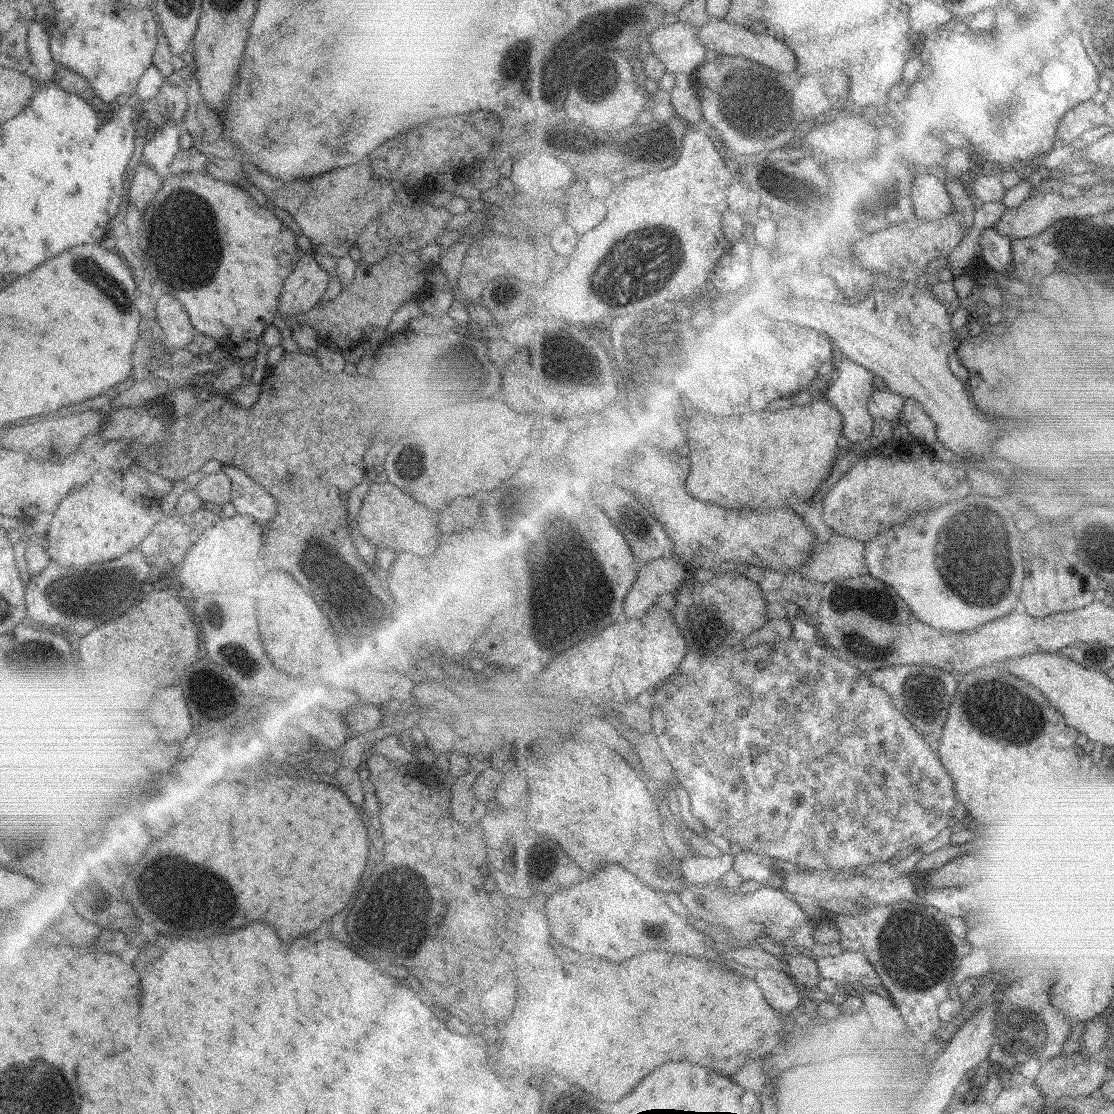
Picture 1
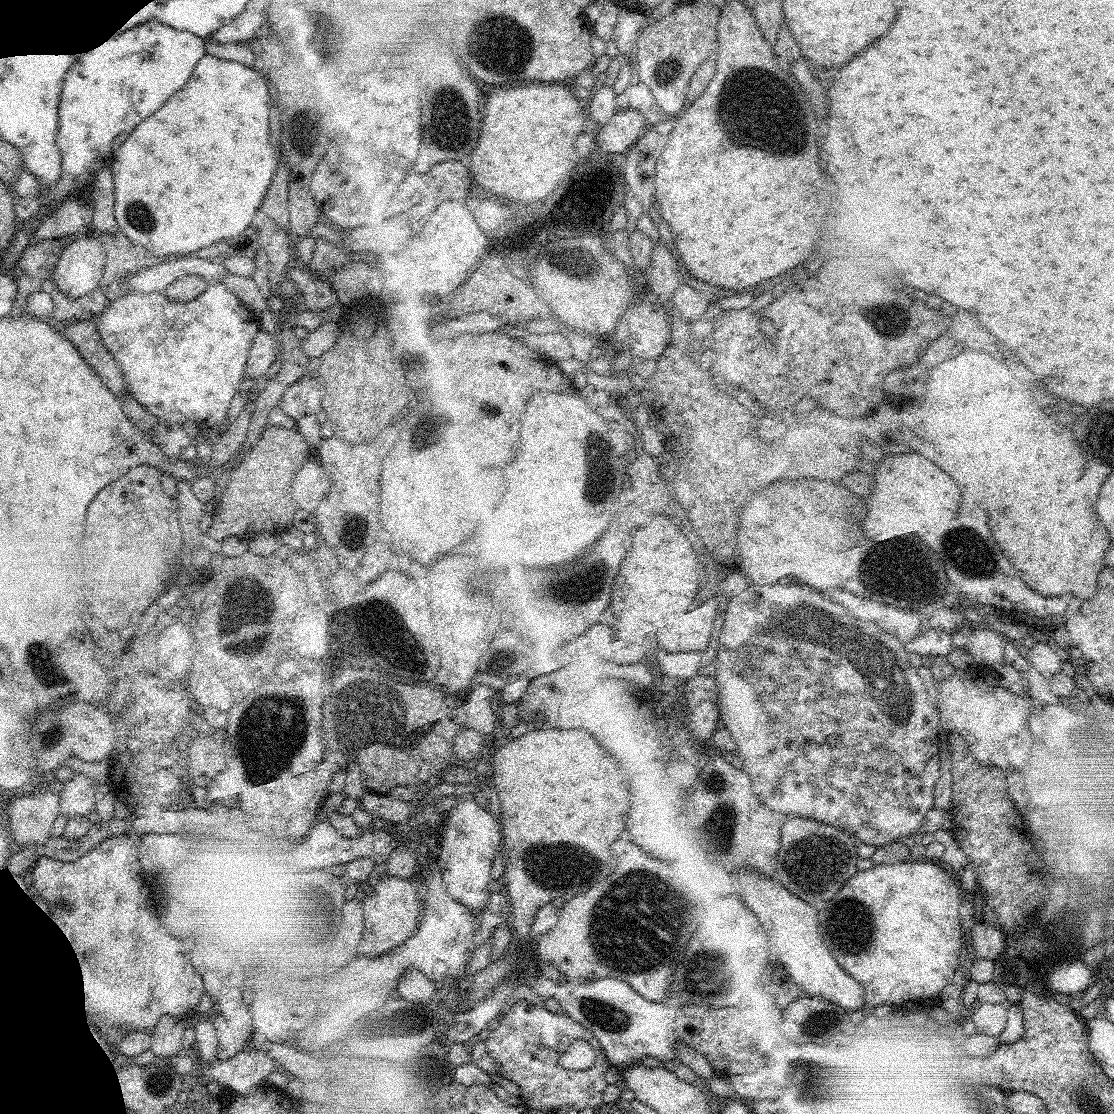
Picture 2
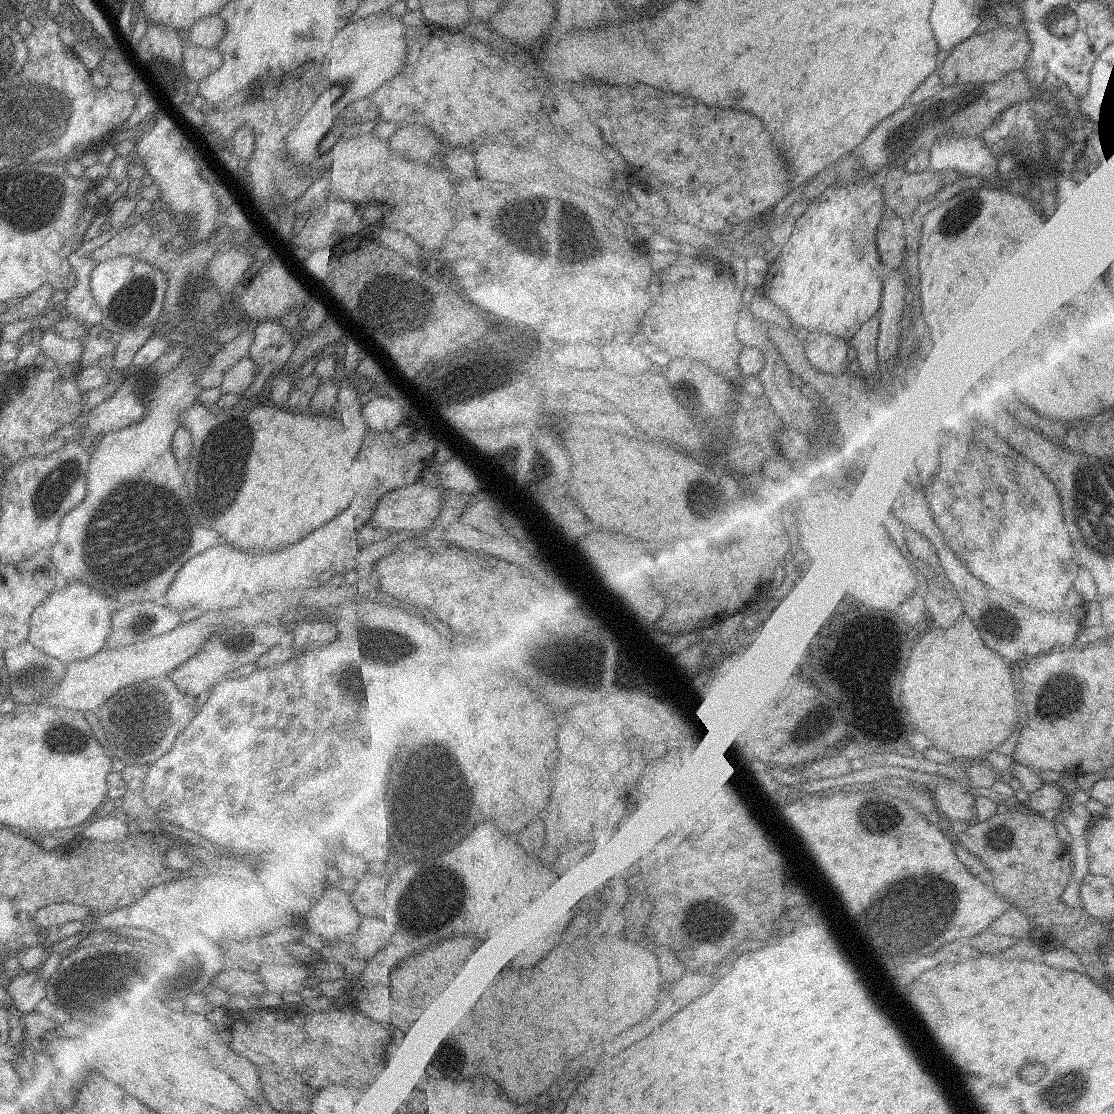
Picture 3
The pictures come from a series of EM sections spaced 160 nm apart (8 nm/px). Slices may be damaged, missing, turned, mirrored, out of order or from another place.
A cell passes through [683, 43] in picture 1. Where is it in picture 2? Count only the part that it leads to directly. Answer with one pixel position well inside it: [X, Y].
[77, 797]

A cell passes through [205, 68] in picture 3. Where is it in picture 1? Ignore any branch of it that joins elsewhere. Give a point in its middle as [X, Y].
[926, 17]

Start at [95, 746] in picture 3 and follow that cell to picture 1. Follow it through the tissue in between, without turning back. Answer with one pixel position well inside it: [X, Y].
[1013, 758]

